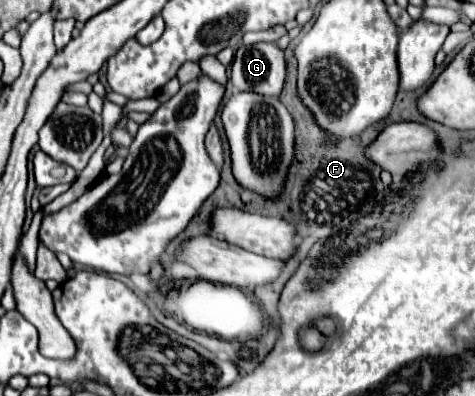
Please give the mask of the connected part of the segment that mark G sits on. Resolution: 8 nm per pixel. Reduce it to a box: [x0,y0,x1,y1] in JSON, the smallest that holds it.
[230,43,286,97]

